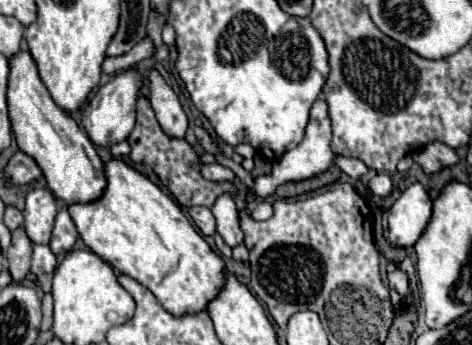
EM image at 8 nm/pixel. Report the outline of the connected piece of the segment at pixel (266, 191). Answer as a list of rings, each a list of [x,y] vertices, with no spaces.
[[[318,98],[310,110],[310,120],[308,120],[308,126],[306,126],[306,134],[304,134],[304,140],[290,152],[286,152],[272,168],[272,174],[270,176],[260,176],[256,178],[256,194],[260,198],[268,198],[276,191],[276,186],[280,186],[282,182],[296,182],[296,180],[306,180],[306,178],[312,178],[316,174],[322,174],[324,170],[330,168],[332,160],[334,160],[334,154],[330,150],[330,140],[332,140],[332,126],[330,126],[330,116],[328,116],[328,104],[326,100]]]

